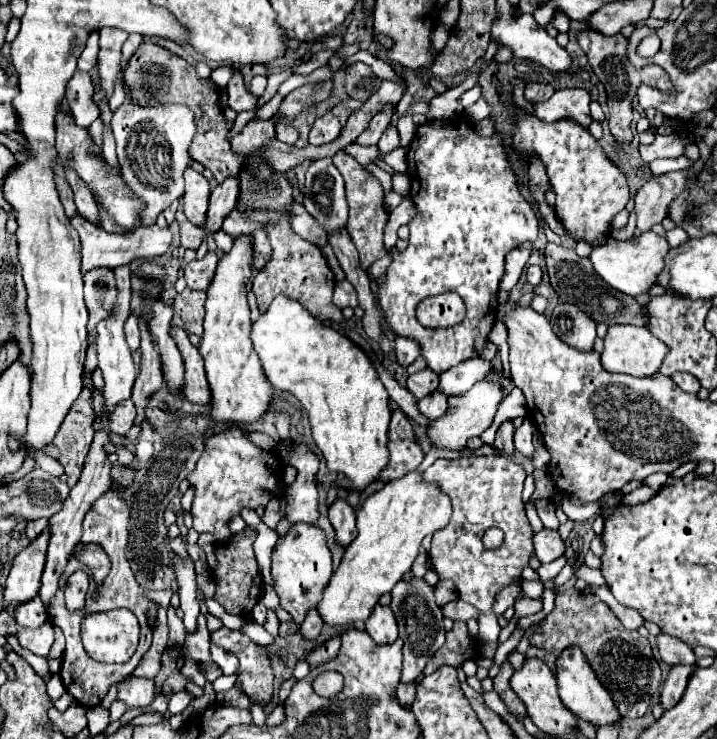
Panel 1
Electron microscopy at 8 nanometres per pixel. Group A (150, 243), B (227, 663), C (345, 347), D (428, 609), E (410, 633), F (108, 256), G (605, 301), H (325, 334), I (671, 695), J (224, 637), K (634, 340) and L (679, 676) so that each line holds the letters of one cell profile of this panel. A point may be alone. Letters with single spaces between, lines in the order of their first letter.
A F
B
C H
D E
G
I L
J
K

